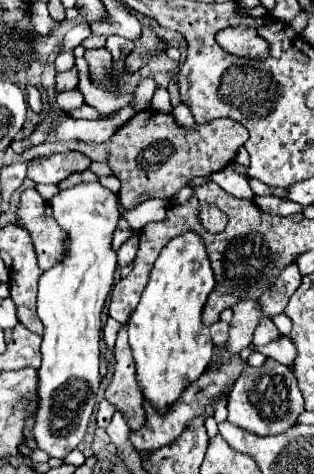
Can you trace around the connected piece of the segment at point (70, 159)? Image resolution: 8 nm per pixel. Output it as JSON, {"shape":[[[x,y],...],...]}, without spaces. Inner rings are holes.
{"shape":[[[63,152],[63,154],[51,156],[47,160],[35,162],[29,168],[27,178],[31,178],[37,184],[59,184],[67,176],[87,170],[89,164],[91,164],[91,160],[81,152]]]}

